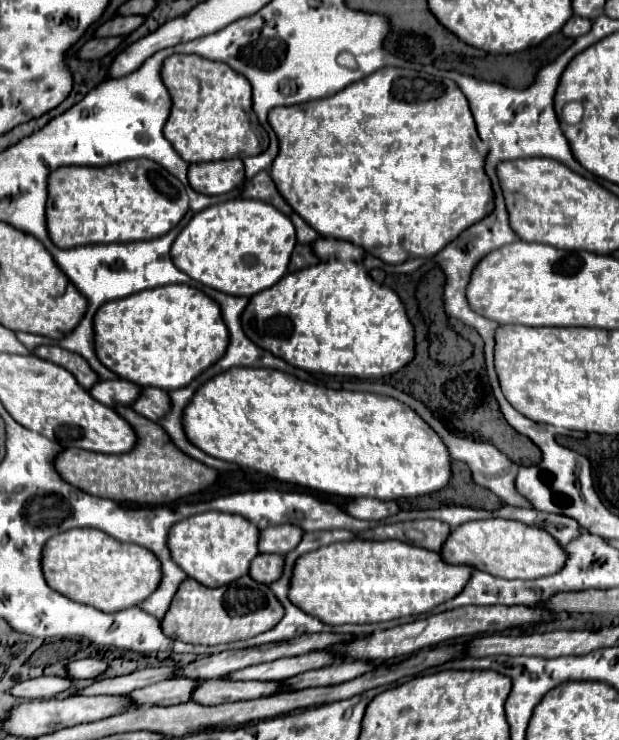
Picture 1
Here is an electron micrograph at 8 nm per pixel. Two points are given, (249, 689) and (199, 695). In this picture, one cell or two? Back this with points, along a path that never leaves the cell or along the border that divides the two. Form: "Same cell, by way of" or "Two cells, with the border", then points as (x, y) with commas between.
Same cell, by way of (224, 690)

